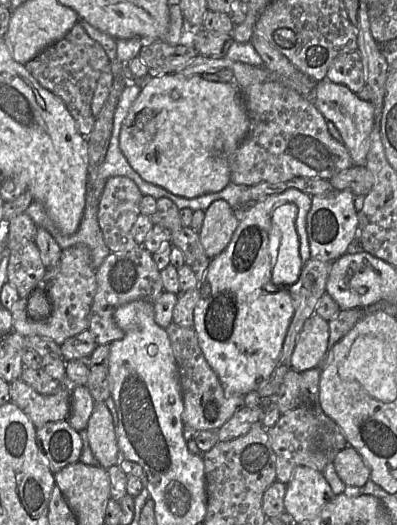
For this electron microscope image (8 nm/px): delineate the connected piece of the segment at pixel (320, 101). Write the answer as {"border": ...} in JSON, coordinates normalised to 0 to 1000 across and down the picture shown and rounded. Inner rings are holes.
{"border":[[[826,150],[796,158],[786,192],[824,230],[839,232],[851,246],[861,272],[874,282],[889,316],[919,316],[932,282],[932,259],[947,234],[947,210],[932,192],[917,192],[861,160]]]}

